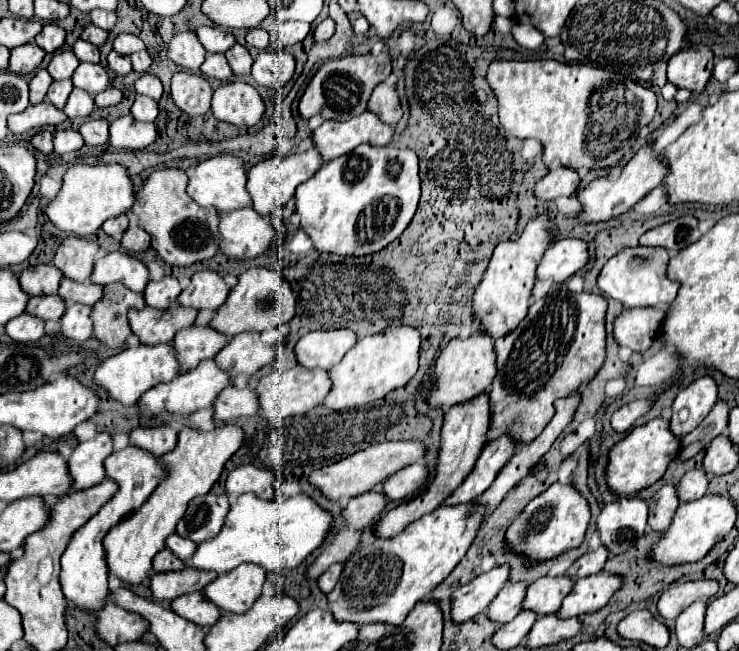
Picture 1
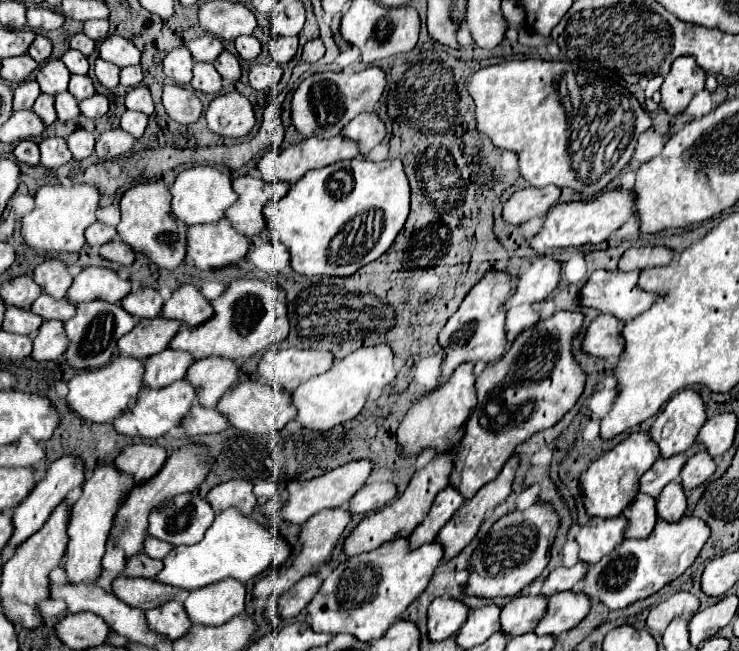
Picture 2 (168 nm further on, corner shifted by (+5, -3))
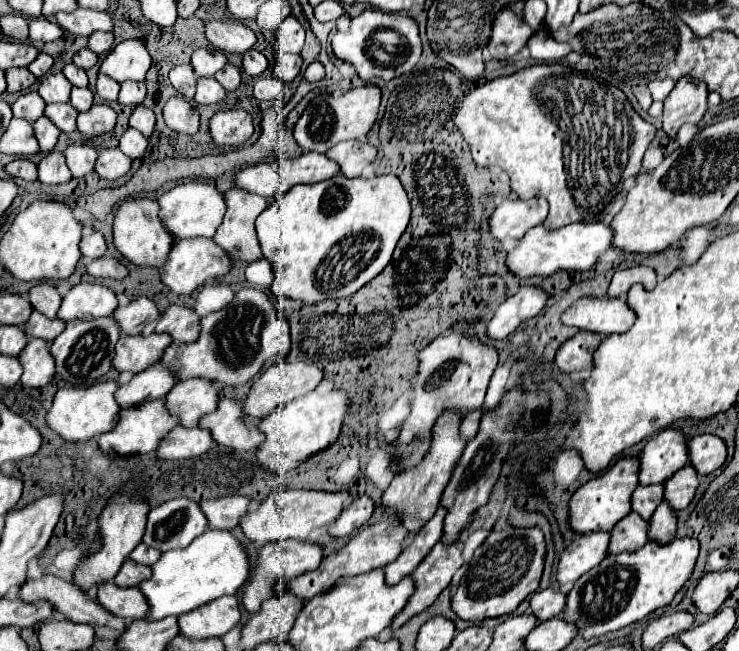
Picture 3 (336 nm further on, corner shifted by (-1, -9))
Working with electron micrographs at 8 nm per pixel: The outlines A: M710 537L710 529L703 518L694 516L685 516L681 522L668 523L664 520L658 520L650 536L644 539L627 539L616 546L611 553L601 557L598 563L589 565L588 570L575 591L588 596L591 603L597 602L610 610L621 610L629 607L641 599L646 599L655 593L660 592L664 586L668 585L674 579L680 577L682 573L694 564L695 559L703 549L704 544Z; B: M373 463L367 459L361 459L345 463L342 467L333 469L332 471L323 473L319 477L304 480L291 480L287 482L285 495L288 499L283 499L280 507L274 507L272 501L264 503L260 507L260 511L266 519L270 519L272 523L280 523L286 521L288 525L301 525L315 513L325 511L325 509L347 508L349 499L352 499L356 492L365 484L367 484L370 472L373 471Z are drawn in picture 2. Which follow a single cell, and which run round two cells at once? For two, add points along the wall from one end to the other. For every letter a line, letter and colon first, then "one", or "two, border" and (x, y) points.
A: one
B: one

